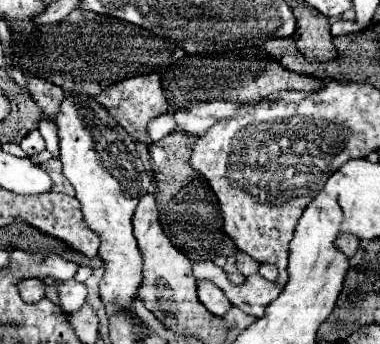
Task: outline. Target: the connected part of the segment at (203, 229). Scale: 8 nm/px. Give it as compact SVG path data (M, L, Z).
M172 131L164 139L150 145L150 167L158 181L154 195L158 199L162 227L168 233L168 237L174 241L174 245L192 261L216 259L218 255L226 255L226 257L238 255L240 249L224 233L224 217L214 197L214 191L210 189L208 181L202 175L196 175L192 171L190 155L192 155L192 143L196 139L198 137L190 133Z

